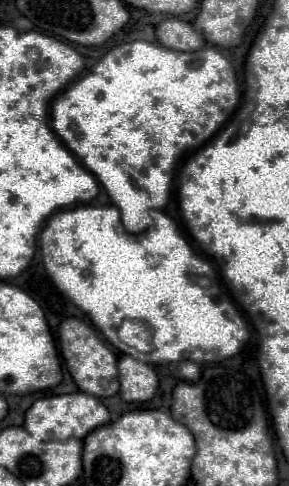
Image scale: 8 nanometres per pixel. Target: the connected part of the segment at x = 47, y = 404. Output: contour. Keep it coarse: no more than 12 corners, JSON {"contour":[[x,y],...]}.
{"contour":[[98,397],[36,399],[24,429],[42,441],[84,439],[110,421]]}

